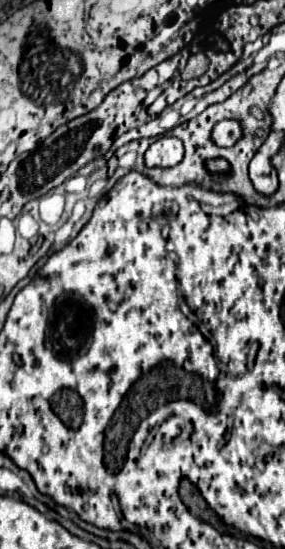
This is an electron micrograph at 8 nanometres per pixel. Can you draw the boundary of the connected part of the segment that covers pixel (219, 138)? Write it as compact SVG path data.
M235 120L217 122L211 132L211 138L217 146L233 146L235 142L239 142L239 138L243 138L243 126Z

